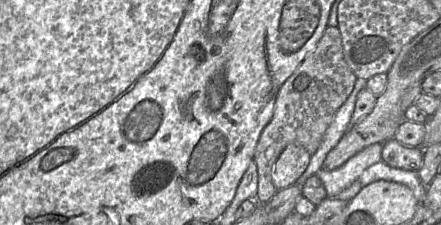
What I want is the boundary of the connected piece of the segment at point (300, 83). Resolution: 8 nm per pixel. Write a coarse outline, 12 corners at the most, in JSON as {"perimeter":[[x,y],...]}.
{"perimeter":[[338,27],[280,88],[258,140],[256,200],[289,144],[315,154],[357,77]]}

